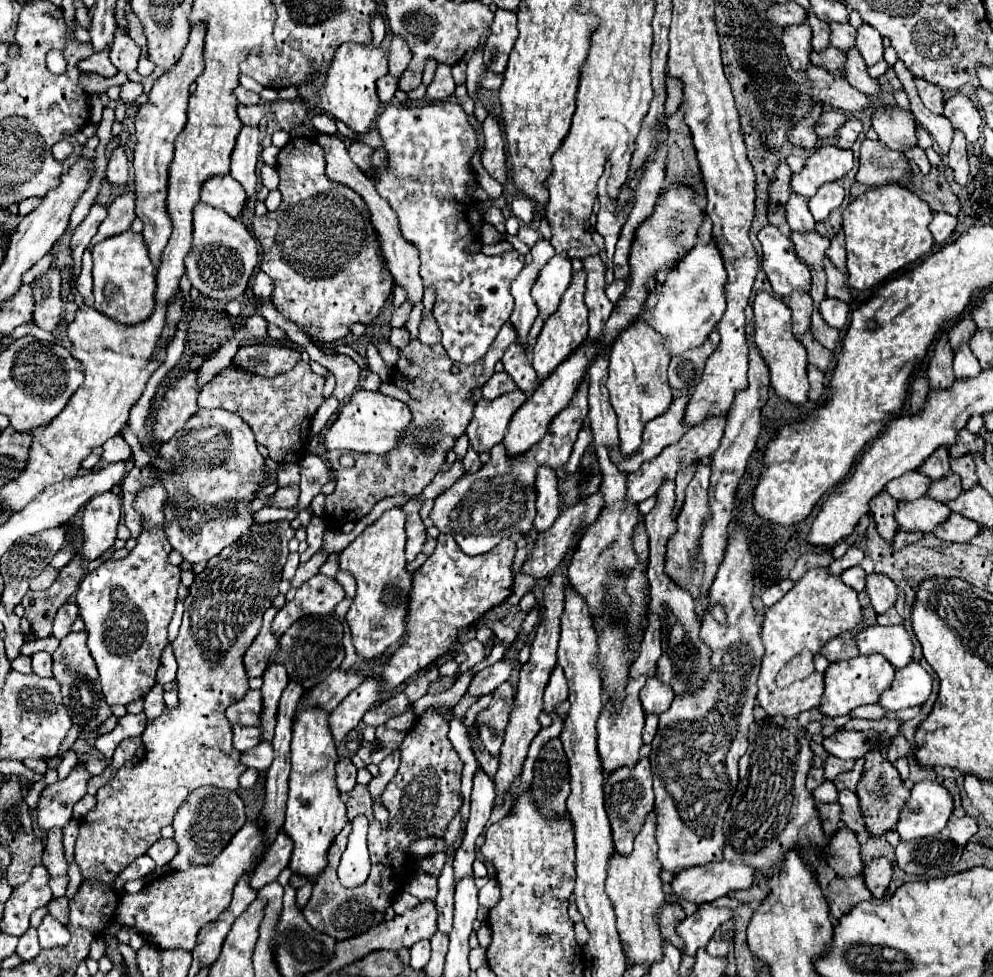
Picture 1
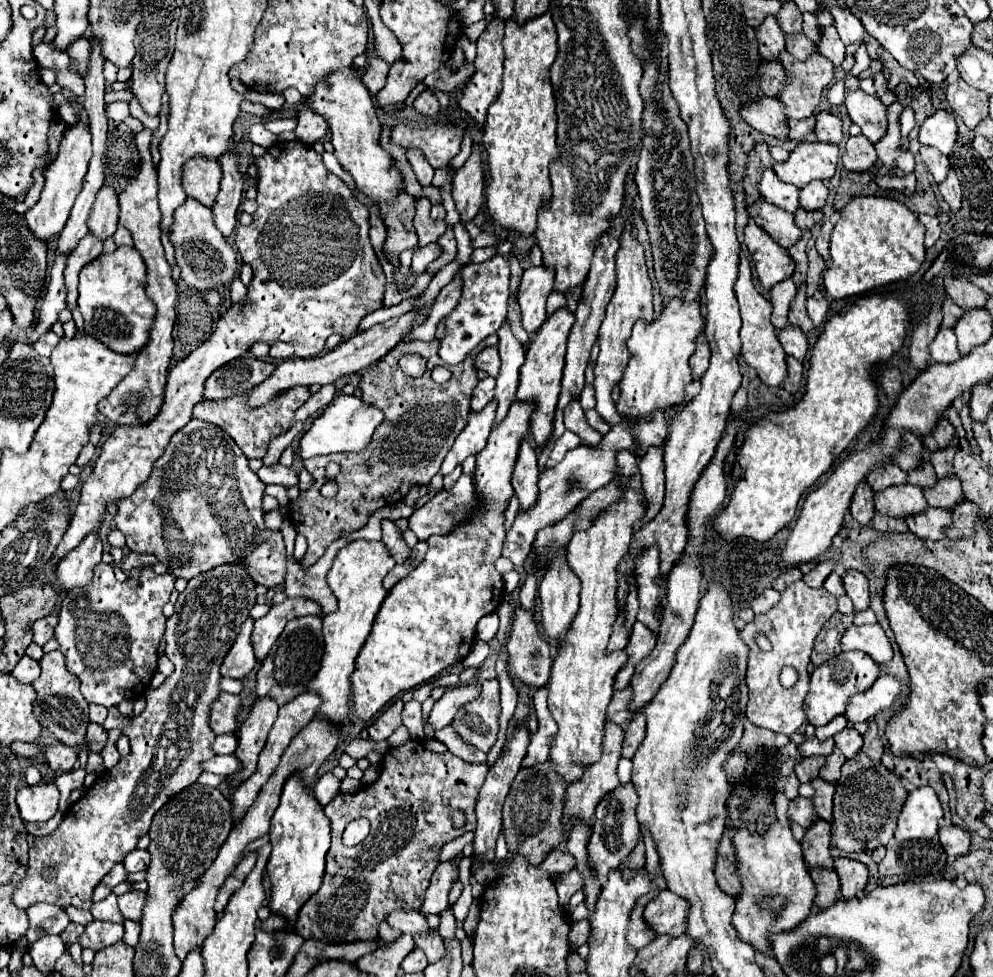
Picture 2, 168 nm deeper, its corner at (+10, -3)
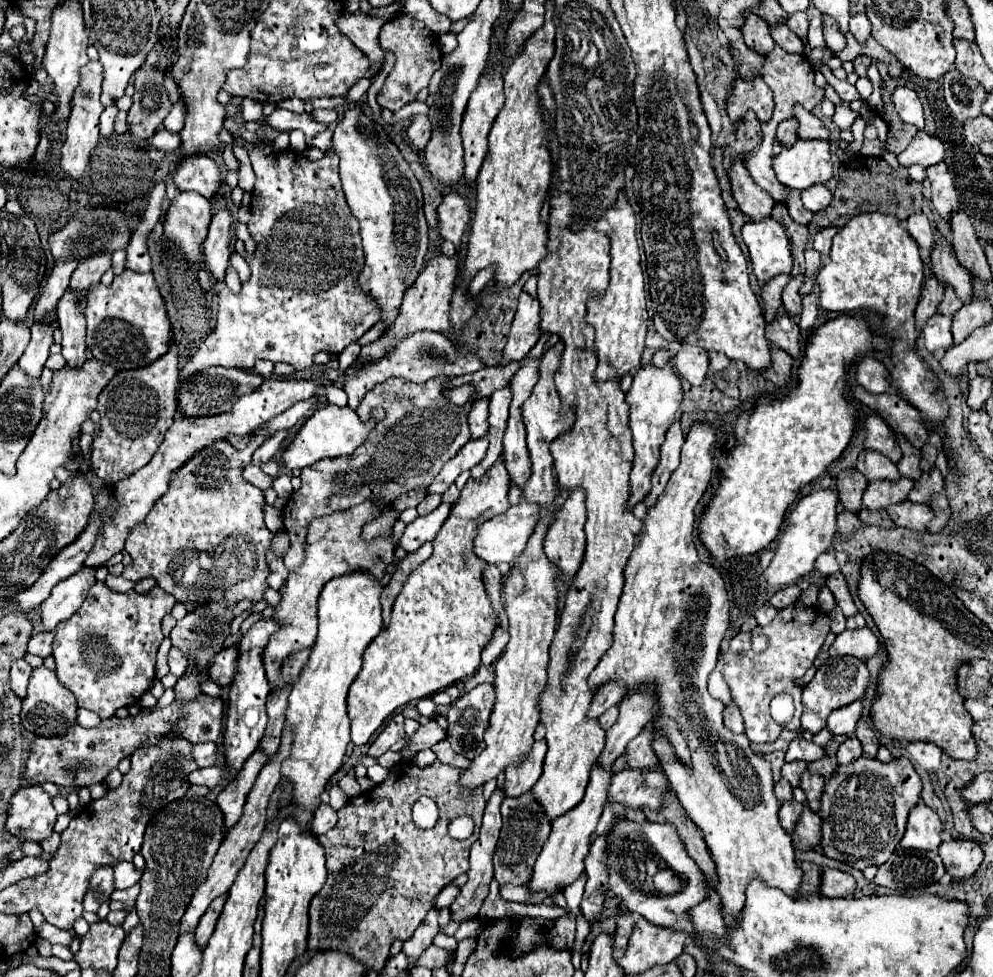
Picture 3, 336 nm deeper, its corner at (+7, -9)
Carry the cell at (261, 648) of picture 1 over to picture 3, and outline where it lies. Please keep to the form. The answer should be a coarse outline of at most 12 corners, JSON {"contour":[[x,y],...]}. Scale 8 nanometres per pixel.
{"contour":[[240,645],[222,649],[216,655],[210,677],[230,687],[236,675]]}

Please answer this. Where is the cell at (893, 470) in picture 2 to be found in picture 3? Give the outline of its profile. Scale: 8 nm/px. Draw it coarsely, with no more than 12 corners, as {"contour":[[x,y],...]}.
{"contour":[[864,449],[856,469],[870,483],[898,481],[896,465],[888,457]]}

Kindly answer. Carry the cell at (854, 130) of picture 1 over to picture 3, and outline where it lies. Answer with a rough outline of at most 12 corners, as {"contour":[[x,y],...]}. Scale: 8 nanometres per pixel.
{"contour":[[796,105],[800,139],[830,139],[828,127]]}

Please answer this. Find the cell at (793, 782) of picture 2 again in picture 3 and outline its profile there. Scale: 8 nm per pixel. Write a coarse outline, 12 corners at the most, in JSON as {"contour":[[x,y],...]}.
{"contour":[[786,779],[774,785],[776,797],[784,801],[792,799],[792,785]]}

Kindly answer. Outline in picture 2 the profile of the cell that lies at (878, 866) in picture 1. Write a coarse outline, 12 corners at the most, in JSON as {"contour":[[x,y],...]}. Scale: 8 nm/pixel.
{"contour":[[835,859],[845,899],[861,897],[867,867],[853,859]]}

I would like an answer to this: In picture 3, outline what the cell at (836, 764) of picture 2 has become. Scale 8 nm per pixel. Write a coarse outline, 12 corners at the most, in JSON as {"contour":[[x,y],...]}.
{"contour":[[830,741],[826,757],[808,765],[810,773],[822,773],[826,779],[838,767],[836,751],[840,743]]}

